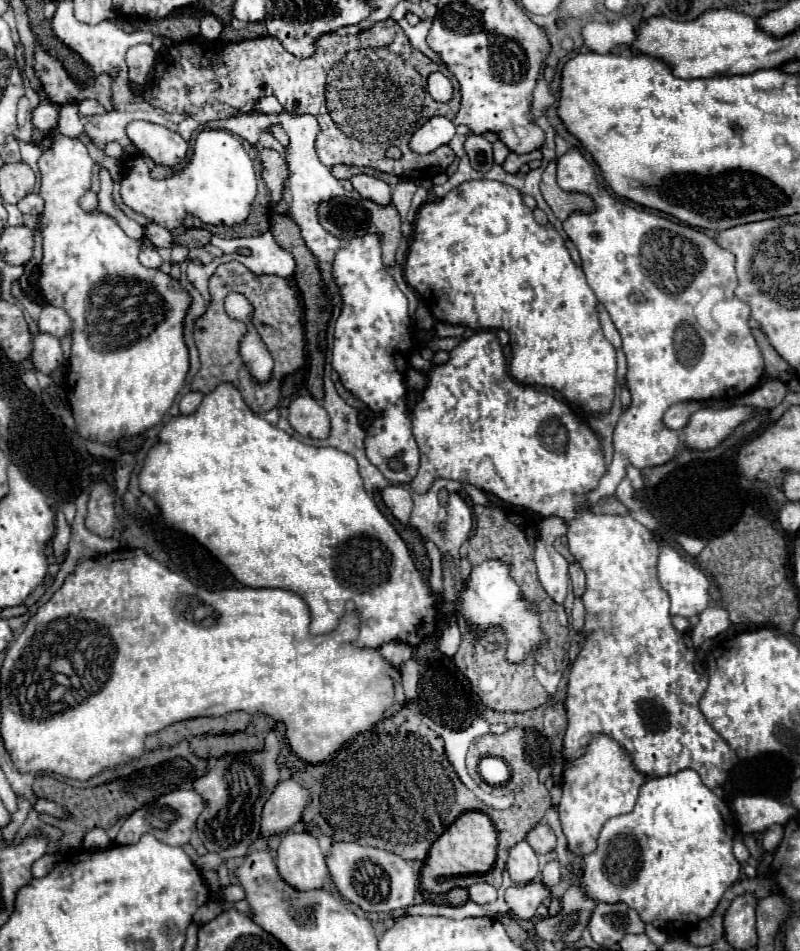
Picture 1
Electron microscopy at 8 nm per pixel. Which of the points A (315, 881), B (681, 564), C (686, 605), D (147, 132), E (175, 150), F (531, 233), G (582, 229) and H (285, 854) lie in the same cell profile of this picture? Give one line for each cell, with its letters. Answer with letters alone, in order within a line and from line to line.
A H
B C
D E
F
G

